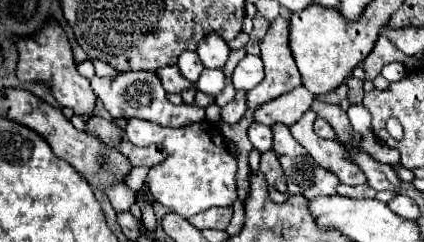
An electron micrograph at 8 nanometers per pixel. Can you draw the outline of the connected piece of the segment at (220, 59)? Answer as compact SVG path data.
M209 34L203 42L199 42L197 54L205 68L223 68L229 56L229 46L217 34Z

